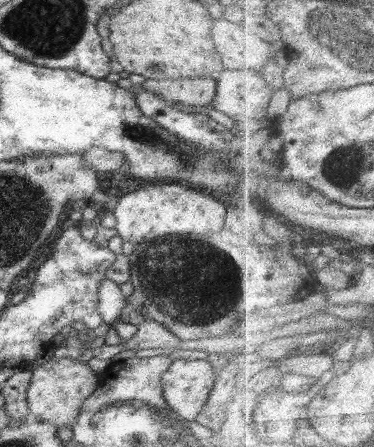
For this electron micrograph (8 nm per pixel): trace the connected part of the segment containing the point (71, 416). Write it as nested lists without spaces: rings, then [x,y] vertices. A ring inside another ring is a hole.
[[[52,358],[33,371],[27,388],[27,403],[33,418],[49,422],[56,429],[77,423],[82,405],[98,389],[97,373],[83,360]]]

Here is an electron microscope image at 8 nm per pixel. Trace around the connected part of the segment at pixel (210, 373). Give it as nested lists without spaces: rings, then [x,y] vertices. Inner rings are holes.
[[[174,359],[166,372],[161,374],[163,397],[186,420],[194,420],[206,404],[210,391],[216,384],[215,366],[207,360]]]

